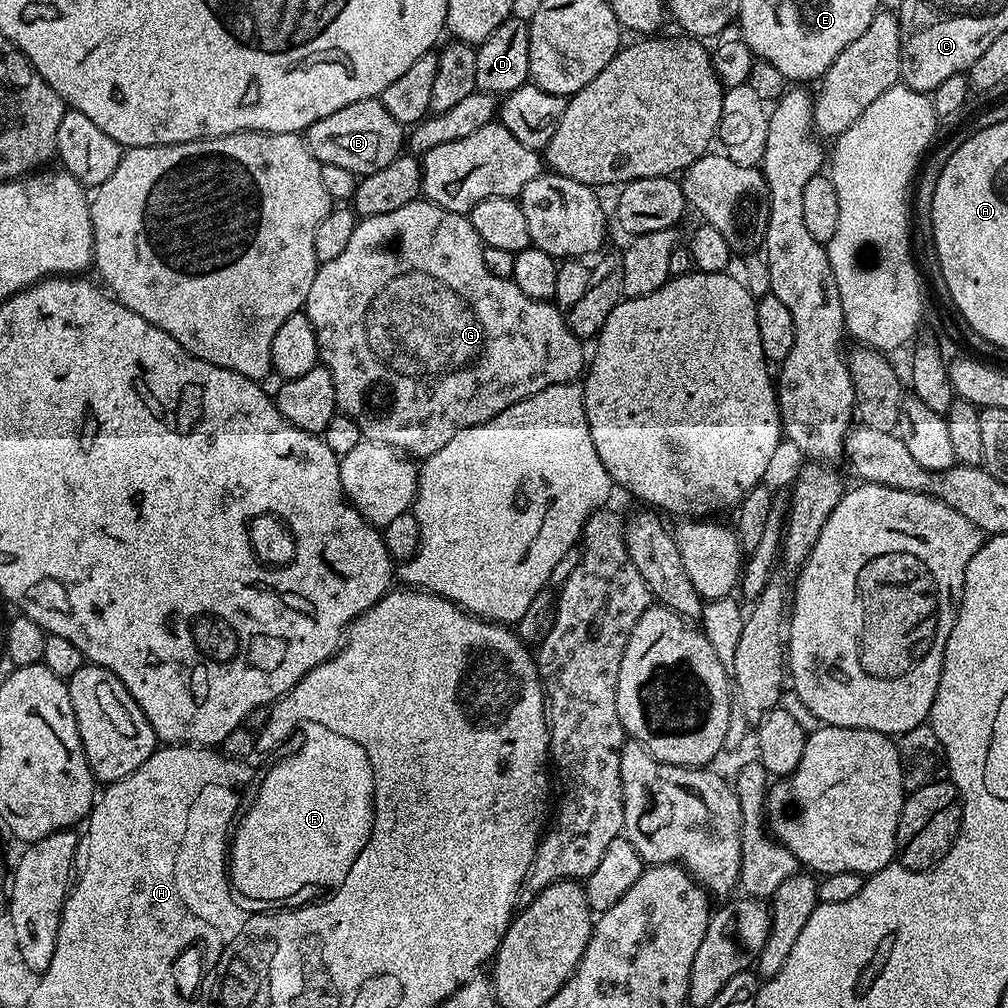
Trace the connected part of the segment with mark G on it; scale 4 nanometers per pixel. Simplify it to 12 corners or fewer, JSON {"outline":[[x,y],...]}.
{"outline":[[465,213],[363,217],[302,311],[412,458],[581,379]]}

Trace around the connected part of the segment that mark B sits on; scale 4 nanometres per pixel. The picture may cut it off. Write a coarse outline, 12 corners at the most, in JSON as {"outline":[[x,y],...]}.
{"outline":[[379,98],[318,118],[318,163],[359,178],[390,166],[406,128]]}

